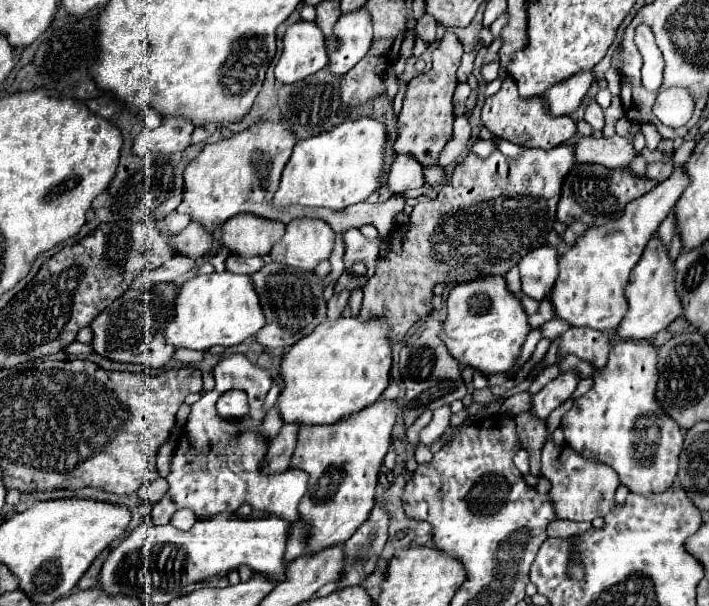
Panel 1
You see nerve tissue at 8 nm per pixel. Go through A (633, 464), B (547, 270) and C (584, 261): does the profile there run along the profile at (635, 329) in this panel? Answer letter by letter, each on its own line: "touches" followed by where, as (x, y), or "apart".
A: touches (634, 339)
B: apart
C: touches (628, 280)

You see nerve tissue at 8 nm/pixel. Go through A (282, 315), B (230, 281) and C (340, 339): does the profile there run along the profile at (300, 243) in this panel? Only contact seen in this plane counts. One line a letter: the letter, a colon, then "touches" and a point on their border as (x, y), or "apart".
A: touches (292, 266)
B: apart
C: apart

